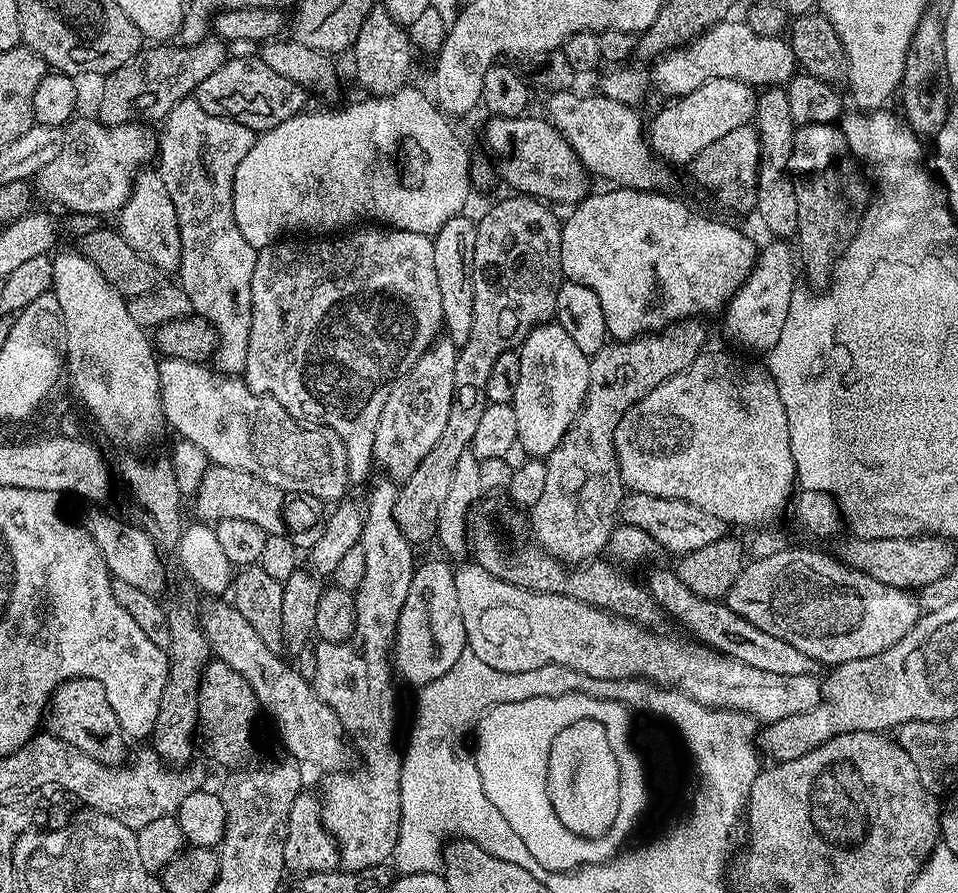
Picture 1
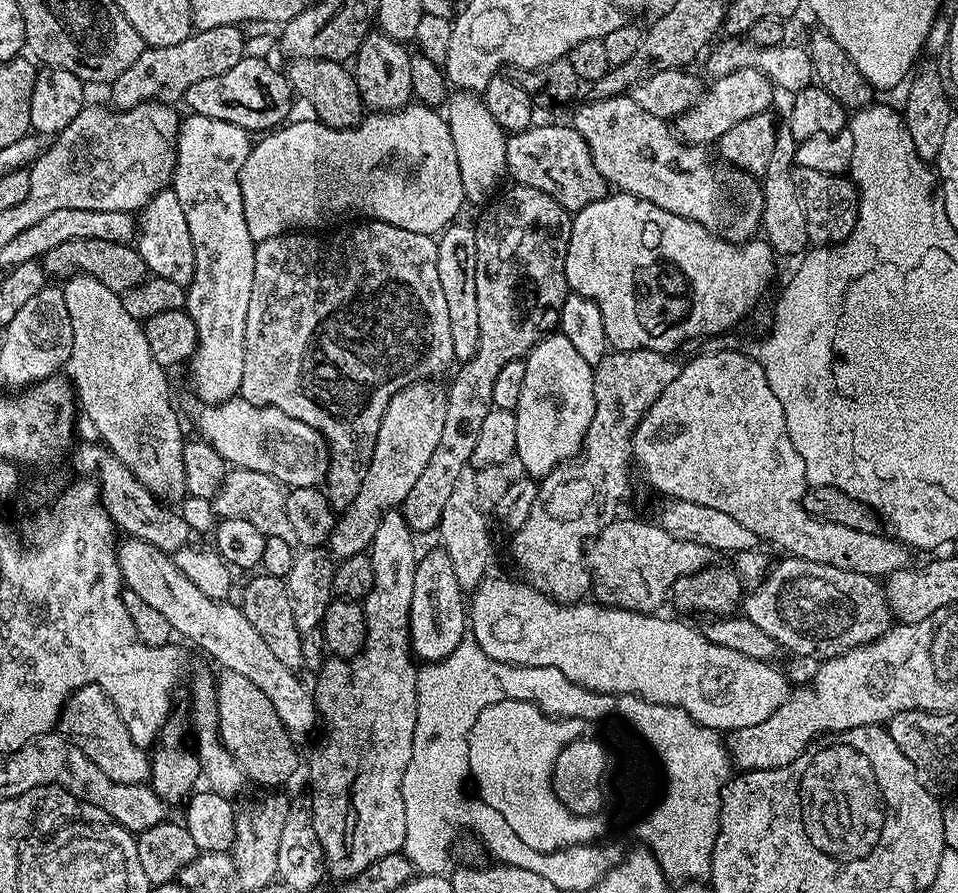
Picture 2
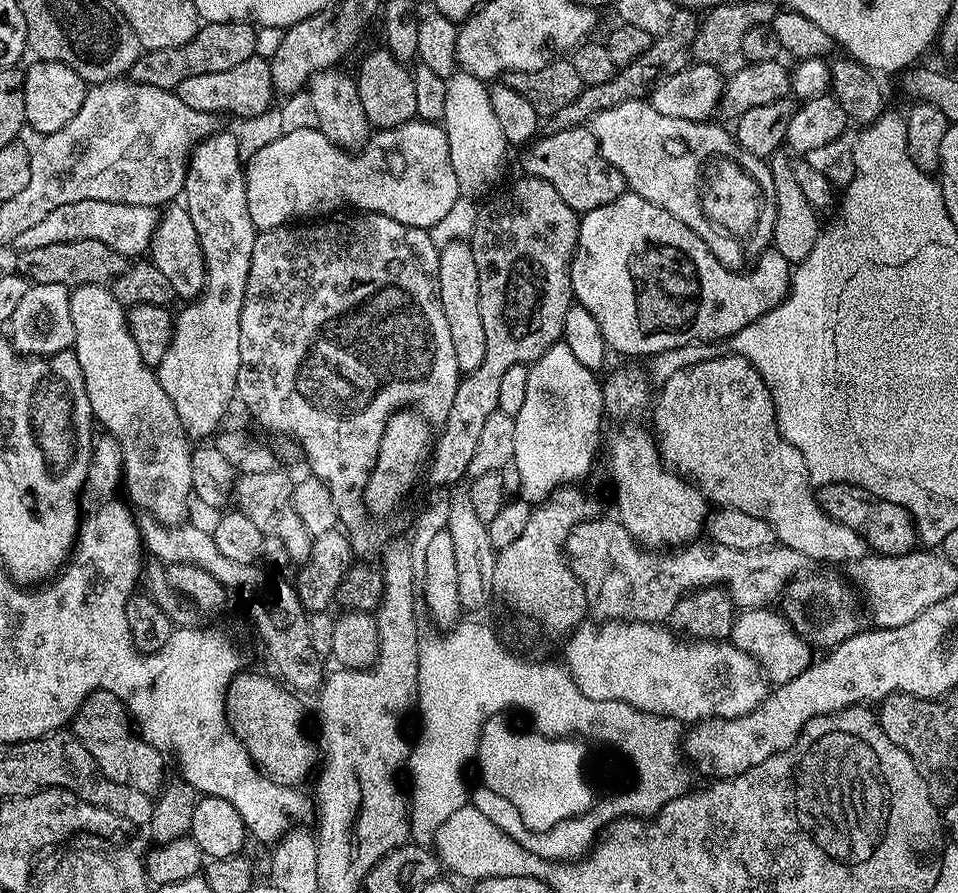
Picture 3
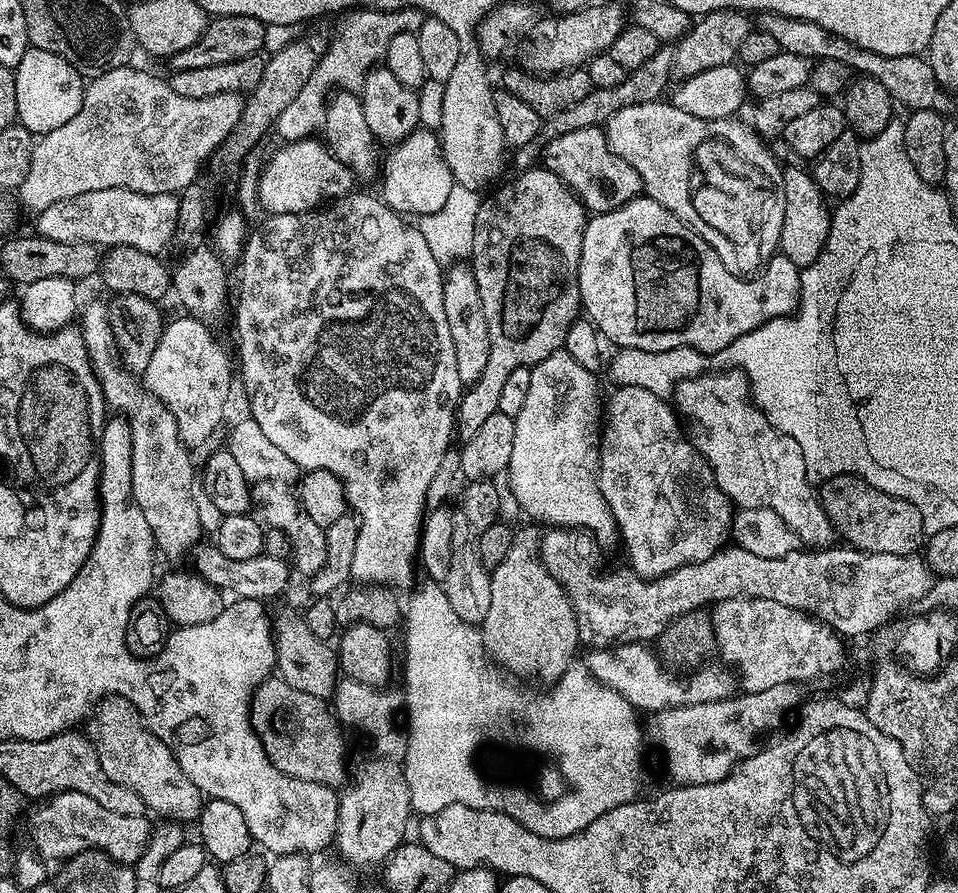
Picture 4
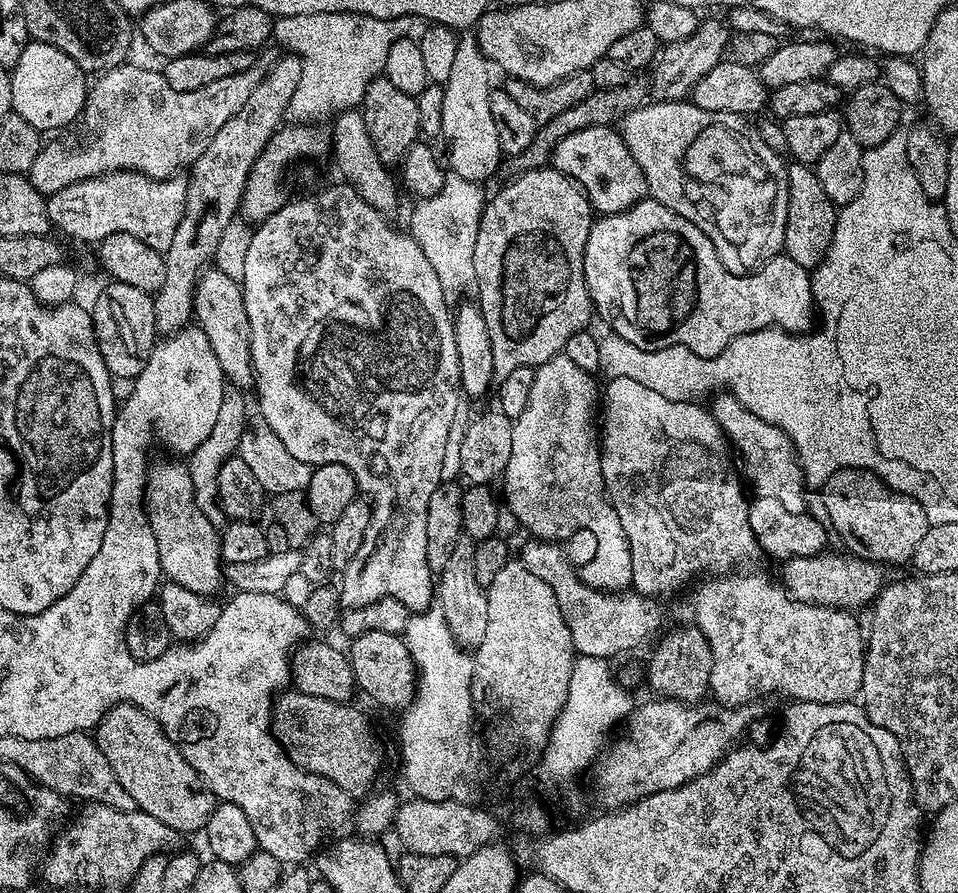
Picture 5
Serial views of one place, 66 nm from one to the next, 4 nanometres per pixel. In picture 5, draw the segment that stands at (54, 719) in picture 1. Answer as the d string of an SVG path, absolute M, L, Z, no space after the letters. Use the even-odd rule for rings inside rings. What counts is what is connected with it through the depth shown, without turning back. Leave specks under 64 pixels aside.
M115 704L96 725L94 739L139 811L166 822L177 834L203 829L217 806L216 796L153 716L133 704Z

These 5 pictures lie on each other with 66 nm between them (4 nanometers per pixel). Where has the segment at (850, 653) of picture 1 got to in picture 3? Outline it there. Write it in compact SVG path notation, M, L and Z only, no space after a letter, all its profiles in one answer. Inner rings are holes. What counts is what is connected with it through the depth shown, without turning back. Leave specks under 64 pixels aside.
M801 575L784 589L782 615L791 624L792 629L809 644L813 646L825 644L825 649L831 650L837 644L846 642L846 638L850 638L855 632L861 631L860 612L862 616L862 608L851 583L843 579L840 581L836 576L808 575Z

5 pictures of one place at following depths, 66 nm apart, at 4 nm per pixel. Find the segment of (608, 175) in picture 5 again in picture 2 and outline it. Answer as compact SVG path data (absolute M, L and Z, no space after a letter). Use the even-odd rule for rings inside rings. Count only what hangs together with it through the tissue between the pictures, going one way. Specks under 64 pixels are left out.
M536 122L531 128L511 133L506 144L507 175L513 176L516 184L550 194L569 214L575 214L590 206L590 202L598 202L609 195L610 185L598 172L598 166L594 166L590 146L586 146L582 134L564 124Z

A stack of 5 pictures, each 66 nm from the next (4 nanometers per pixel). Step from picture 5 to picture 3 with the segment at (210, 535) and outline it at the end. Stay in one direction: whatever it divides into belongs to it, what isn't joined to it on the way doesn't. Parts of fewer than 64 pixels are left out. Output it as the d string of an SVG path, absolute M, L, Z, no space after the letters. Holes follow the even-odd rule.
M87 284L81 288L71 289L72 297L70 298L70 318L74 322L74 351L78 358L78 366L82 366L82 378L86 382L86 394L90 398L90 406L92 414L97 425L104 427L103 431L114 437L118 442L118 446L122 450L122 462L124 463L124 479L123 487L126 489L127 497L133 505L141 504L145 513L151 513L151 516L158 523L167 525L176 525L185 523L192 495L192 479L190 478L190 462L192 461L193 441L190 439L187 428L178 418L178 410L174 410L174 402L170 402L170 394L166 394L166 390L162 390L162 386L158 382L153 365L147 364L142 358L142 354L138 354L138 346L134 343L134 338L128 329L128 318L126 315L125 305L118 303L114 298L111 287L103 284Z

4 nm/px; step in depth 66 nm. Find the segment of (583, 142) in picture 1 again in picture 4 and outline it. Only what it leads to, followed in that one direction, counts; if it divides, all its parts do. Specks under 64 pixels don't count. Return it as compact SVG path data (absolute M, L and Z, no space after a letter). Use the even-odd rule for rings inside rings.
M659 99L618 110L606 122L606 135L610 150L638 170L643 195L658 202L658 206L666 206L670 214L697 232L730 274L748 278L777 255L786 198L782 164L772 157L770 149L764 148L768 147L765 141L745 121L744 124L740 118L708 121Z

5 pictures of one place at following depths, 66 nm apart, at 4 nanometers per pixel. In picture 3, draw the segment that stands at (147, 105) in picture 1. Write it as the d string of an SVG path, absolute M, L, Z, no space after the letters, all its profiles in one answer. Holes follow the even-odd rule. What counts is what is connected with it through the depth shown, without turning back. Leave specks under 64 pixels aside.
M214 20L205 23L183 46L170 46L170 50L145 51L134 62L130 73L137 84L149 84L159 88L175 90L182 78L193 74L219 74L246 62L246 58L256 55L255 38L257 29L244 20Z

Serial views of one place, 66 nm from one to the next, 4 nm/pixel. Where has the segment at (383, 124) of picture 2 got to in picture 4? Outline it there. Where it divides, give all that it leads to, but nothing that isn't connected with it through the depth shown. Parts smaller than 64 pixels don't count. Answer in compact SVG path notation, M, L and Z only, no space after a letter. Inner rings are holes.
M417 130L402 142L391 145L382 160L379 184L378 192L384 203L405 217L419 218L434 214L434 210L442 210L454 181L450 166L443 156L439 135L435 131ZM305 138L285 143L272 157L267 157L260 174L260 185L258 186L258 199L265 213L298 214L327 205L337 200L340 196L346 196L353 191L354 177L352 172L319 139Z

